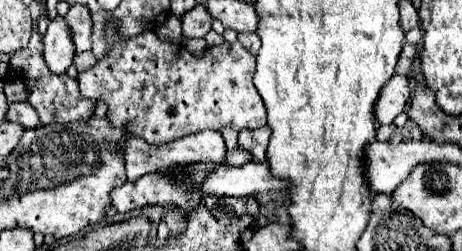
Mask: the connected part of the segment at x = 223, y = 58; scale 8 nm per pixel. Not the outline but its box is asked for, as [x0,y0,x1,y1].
[78,21,266,145]

